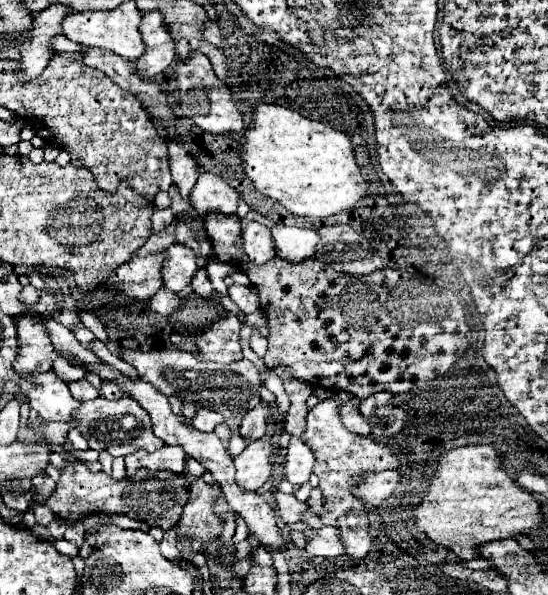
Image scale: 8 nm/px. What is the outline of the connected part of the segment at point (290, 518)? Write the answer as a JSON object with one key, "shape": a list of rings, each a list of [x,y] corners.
{"shape":[[[276,493],[276,505],[278,505],[278,513],[284,519],[284,523],[292,525],[298,523],[302,513],[310,511],[310,507],[302,501],[298,501],[294,495],[286,495],[286,493]]]}

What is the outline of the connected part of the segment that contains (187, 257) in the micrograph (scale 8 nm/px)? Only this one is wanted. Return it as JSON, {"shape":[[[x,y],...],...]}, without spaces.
{"shape":[[[174,243],[168,247],[168,263],[164,265],[164,287],[170,291],[182,291],[192,283],[192,277],[196,275],[196,255],[188,245]]]}

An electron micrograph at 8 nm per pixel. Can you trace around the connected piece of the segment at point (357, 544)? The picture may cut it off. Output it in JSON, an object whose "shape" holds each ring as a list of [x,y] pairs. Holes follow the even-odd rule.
{"shape":[[[336,395],[322,399],[314,409],[308,413],[308,427],[302,439],[308,439],[310,447],[316,451],[316,465],[314,473],[320,479],[320,489],[322,489],[322,513],[320,519],[324,525],[334,525],[340,527],[342,531],[342,543],[346,547],[346,553],[354,559],[366,557],[372,545],[372,533],[370,533],[370,521],[368,521],[368,511],[358,499],[352,489],[362,481],[366,473],[380,473],[380,467],[384,465],[388,471],[388,459],[392,465],[392,455],[394,455],[394,445],[390,447],[380,447],[370,435],[352,435],[342,423],[340,417],[340,401]],[[378,467],[378,471],[370,471]]]}

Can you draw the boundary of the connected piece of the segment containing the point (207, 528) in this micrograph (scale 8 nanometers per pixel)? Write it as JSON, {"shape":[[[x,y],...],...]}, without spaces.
{"shape":[[[198,477],[190,487],[190,501],[184,507],[184,513],[180,517],[180,523],[176,525],[178,537],[192,537],[194,551],[202,551],[202,545],[218,537],[224,529],[224,519],[214,511],[216,499],[220,495],[218,483],[206,483],[202,477]]]}

